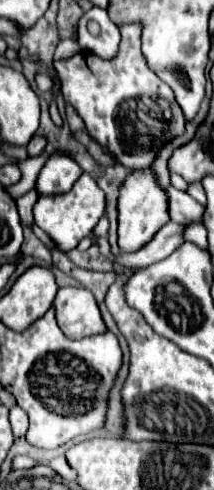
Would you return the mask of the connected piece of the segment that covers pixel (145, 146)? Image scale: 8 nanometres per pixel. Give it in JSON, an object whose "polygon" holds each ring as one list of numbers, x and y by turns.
{"polygon":[[141,23,119,25,121,43,113,59,101,59,89,51,79,51,69,59,55,61,61,79,61,95,83,119,89,135,105,145,121,165,129,169,151,167,157,149,183,135,185,117,167,83,153,75,141,51]]}

